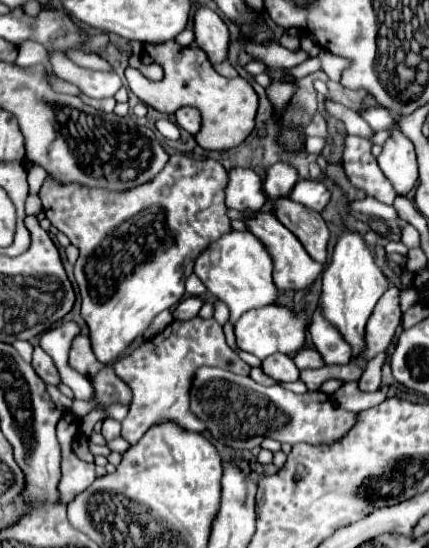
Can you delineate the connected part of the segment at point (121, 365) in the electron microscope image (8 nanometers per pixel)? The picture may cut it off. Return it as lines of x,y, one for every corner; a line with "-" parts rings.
201,317
169,323
153,339
141,343
141,347
137,347
131,355
118,359
113,364
113,369
133,389
133,403
129,407
127,419
123,421
121,437
135,445
135,441
139,441
151,425
163,419
173,419
181,423
181,427
187,425
189,429
203,431
205,423
199,417
195,417
189,407
195,373
203,365
221,367
239,375
249,375
251,369
237,357
237,353
229,349
229,345
225,343
223,327
215,319

